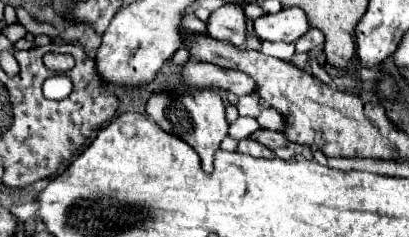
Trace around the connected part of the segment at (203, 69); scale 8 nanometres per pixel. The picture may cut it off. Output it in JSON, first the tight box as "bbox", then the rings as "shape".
{"bbox":[182,62,258,96],"shape":[[[186,62],[182,70],[182,80],[188,86],[196,88],[214,88],[214,90],[228,90],[234,92],[236,96],[246,96],[254,94],[258,90],[256,82],[240,72],[240,70],[230,70],[230,68],[220,68],[216,64],[208,62]]]}

